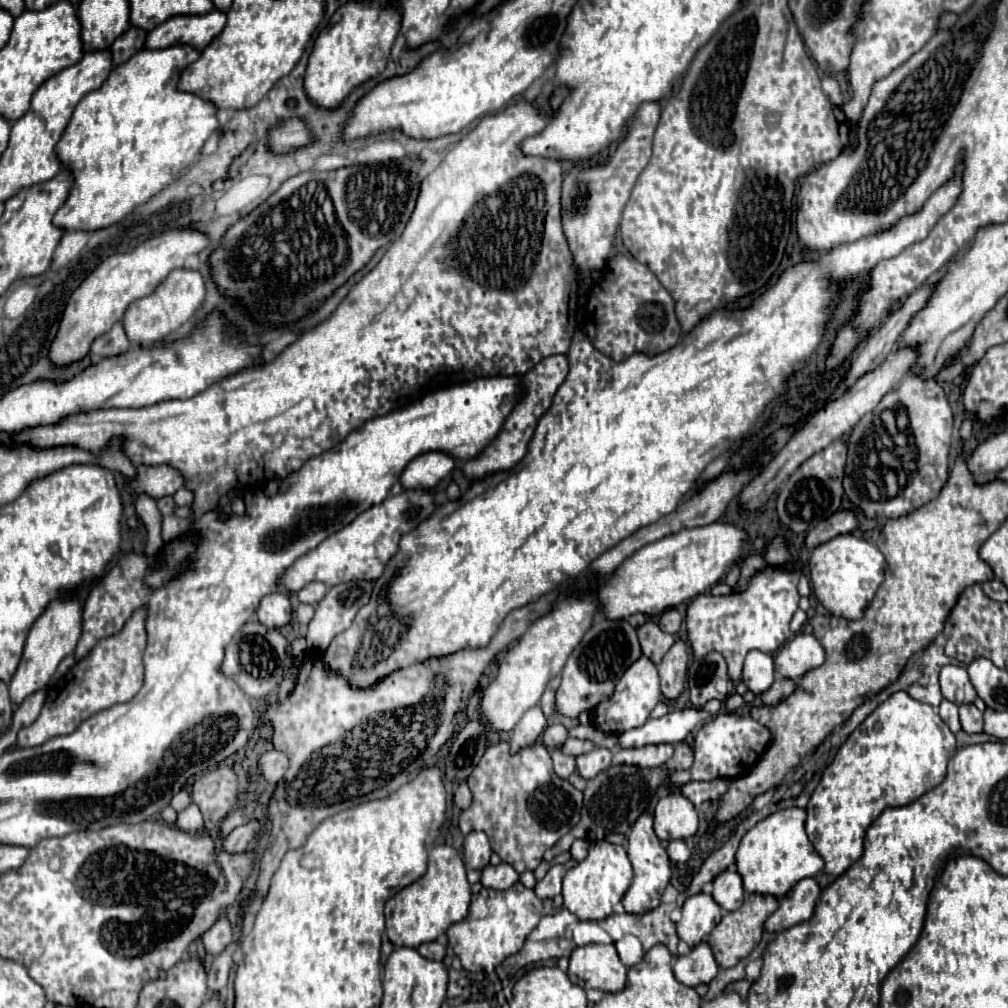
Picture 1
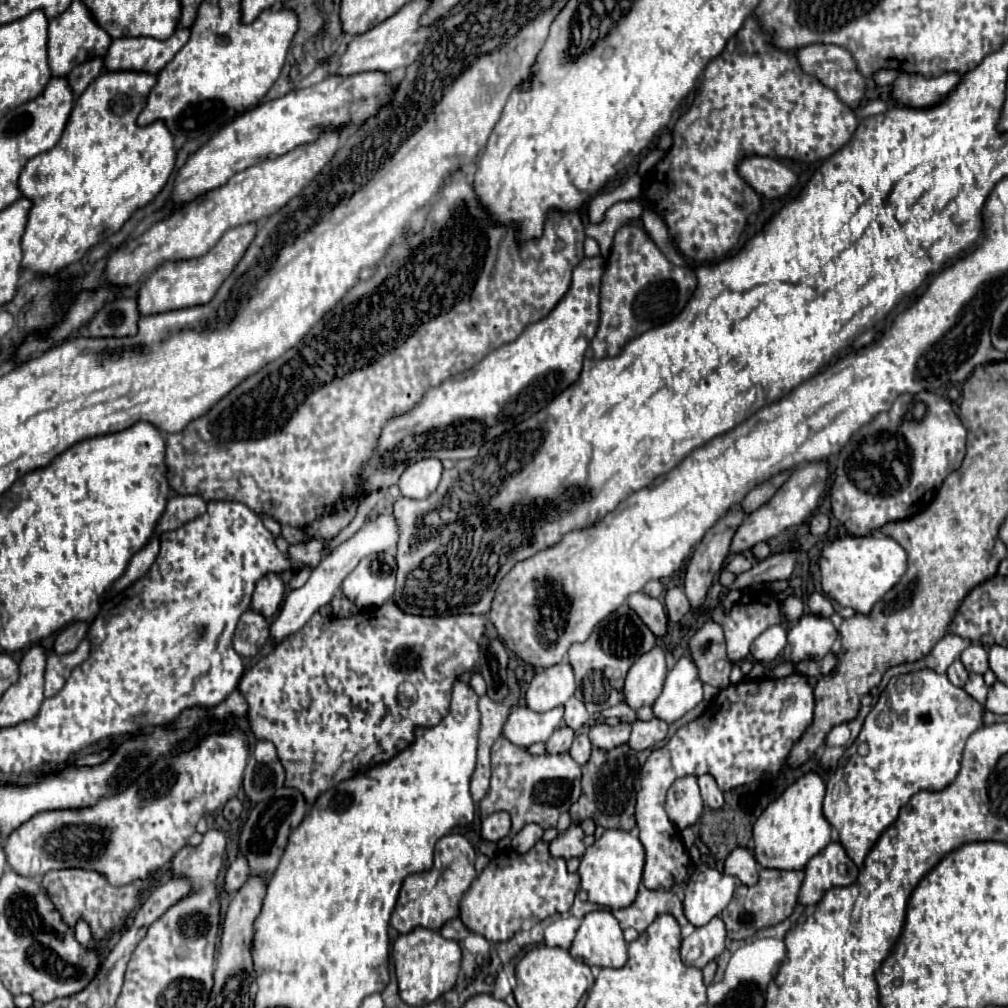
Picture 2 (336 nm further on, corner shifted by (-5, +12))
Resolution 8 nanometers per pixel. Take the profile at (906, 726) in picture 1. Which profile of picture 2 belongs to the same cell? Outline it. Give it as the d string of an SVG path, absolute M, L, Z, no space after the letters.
M922 669L908 675L898 675L888 683L878 703L868 713L856 739L862 741L862 755L846 749L846 753L840 757L836 773L826 783L824 817L838 831L840 843L856 867L864 865L864 857L870 847L876 843L880 833L896 821L898 811L910 801L914 793L922 789L940 791L954 781L960 769L966 739L982 725L982 715L984 707L976 703L964 689L954 687L944 673L940 675L930 669Z

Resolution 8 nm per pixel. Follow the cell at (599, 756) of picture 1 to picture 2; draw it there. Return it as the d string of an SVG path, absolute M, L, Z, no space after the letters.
M618 723L618 725L594 725L590 729L590 741L594 747L610 751L618 745L624 745L630 737L630 723Z

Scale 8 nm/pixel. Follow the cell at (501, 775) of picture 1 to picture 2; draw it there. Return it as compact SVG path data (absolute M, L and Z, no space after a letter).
M498 737L492 745L492 779L490 789L480 801L480 815L488 817L496 811L510 813L512 835L528 823L542 825L542 829L556 827L558 817L578 801L580 779L580 765L568 753L532 755L526 747L514 745L506 741L506 737Z

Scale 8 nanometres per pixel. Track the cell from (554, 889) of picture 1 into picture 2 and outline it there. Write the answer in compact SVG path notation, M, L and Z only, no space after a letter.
M572 823L572 827L556 837L552 843L550 843L550 853L554 853L554 857L562 857L562 859L572 859L572 857L582 857L586 851L586 845L584 845L584 831Z

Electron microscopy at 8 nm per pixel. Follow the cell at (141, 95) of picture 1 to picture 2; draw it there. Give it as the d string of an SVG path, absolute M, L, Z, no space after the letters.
M104 71L102 77L96 77L86 93L76 99L58 145L26 163L20 175L20 191L34 205L22 237L24 269L54 275L68 263L82 259L82 255L104 237L116 233L136 209L150 203L164 189L176 165L174 135L166 129L164 121L154 121L146 127L136 123L154 81L158 81L158 77L144 71Z

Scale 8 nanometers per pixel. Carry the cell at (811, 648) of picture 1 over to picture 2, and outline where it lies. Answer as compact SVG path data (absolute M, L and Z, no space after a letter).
M804 615L796 625L788 629L788 645L784 649L784 659L790 663L798 663L804 659L820 661L826 653L830 653L836 637L838 631L830 619Z

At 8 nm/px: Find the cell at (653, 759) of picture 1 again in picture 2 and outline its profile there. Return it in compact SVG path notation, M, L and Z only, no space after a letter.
M654 717L650 721L634 721L628 745L634 751L644 751L660 743L666 737L666 733L668 733L668 723L664 723L662 719Z

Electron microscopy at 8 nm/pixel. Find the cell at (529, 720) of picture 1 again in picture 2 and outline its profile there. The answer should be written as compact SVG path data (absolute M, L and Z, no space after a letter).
M558 663L542 669L526 691L526 707L544 713L552 707L564 705L574 695L574 673L568 663Z

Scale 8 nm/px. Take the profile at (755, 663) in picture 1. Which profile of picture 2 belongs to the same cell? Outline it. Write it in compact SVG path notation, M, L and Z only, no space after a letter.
M772 625L760 637L754 639L750 653L760 663L772 663L786 647L786 629L782 625Z

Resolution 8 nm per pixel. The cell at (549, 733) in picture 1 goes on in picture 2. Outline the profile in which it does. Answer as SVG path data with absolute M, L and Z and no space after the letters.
M572 697L570 701L566 701L564 707L566 707L566 711L564 711L564 723L568 727L572 727L574 731L578 731L590 719L588 713L586 713L584 703L580 699L576 699L576 697Z

